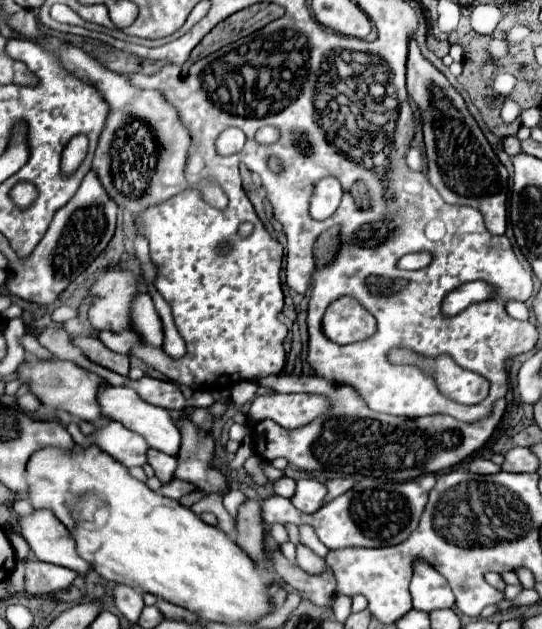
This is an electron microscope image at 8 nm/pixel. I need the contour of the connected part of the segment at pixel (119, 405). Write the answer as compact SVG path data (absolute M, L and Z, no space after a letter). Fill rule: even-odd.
M106 381L100 383L96 399L98 399L100 411L102 411L102 419L120 421L126 429L142 435L152 449L164 451L168 455L176 455L178 453L178 449L180 449L180 431L174 425L174 421L172 421L172 417L170 417L170 413L166 409L154 407L154 405L142 401L138 397L138 393L134 393L130 387L114 387L114 385L106 383Z

